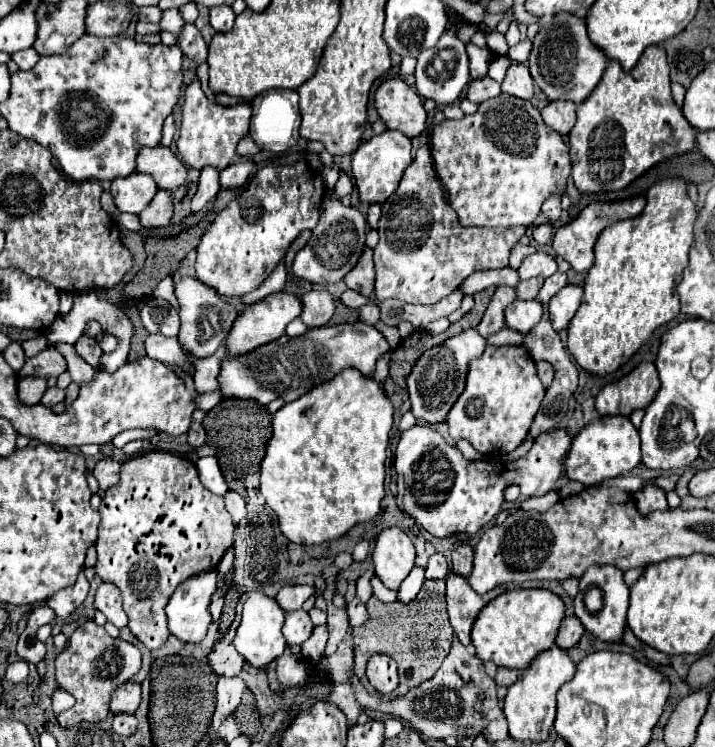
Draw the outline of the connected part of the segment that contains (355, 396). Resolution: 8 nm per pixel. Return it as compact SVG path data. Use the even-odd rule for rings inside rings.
M346 368L336 378L312 388L296 402L284 404L274 414L274 432L260 464L260 492L266 498L266 504L276 512L280 530L288 540L296 544L322 544L336 540L354 524L366 522L380 512L392 412L392 402L374 378Z

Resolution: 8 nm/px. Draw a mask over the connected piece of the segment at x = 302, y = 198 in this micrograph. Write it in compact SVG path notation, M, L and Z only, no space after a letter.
M304 160L292 166L264 166L256 172L256 176L248 182L248 186L236 196L228 208L224 208L210 228L200 238L196 246L196 278L210 288L216 288L222 296L244 296L256 290L274 266L284 258L288 246L302 230L314 230L320 218L322 200L326 194L326 186L320 174L312 174Z

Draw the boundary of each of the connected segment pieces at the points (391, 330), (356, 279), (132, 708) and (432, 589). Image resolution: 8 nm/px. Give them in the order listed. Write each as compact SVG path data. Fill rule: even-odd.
M380 321L375 325L375 327L384 334L384 337L388 340L391 349L395 349L400 345L401 338L395 326L387 326Z
M364 246L364 254L360 256L360 262L354 266L350 274L344 276L344 282L348 288L370 296L374 290L374 262L372 262L372 250Z
M126 682L124 686L120 686L114 694L112 694L112 702L110 702L110 710L114 714L134 714L138 710L142 702L142 696L140 696L140 684L132 684L132 682Z
M426 580L422 584L422 590L420 590L418 598L408 602L408 604L404 604L400 600L394 600L392 604L380 604L376 598L370 598L368 608L374 602L370 622L352 628L352 636L354 636L354 674L364 684L368 694L372 694L372 696L378 694L368 684L366 674L364 674L366 662L372 654L378 654L378 652L388 654L398 664L400 682L398 682L398 688L390 694L392 698L402 696L410 688L414 688L414 686L422 684L424 680L432 678L436 674L436 670L442 666L444 658L450 652L452 636L454 636L454 630L452 630L452 626L448 622L448 614L446 614L444 588L446 588L446 580ZM392 610L398 610L398 614L394 616Z

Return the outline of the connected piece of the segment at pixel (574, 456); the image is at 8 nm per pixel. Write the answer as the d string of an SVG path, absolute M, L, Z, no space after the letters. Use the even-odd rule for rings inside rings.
M604 416L584 426L574 436L564 466L570 480L592 486L604 478L618 478L634 470L638 464L640 464L640 436L636 426L630 422L628 416Z

